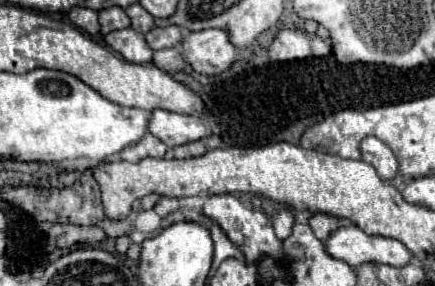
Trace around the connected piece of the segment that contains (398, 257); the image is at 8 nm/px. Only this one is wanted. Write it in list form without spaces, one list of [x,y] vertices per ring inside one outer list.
[[[346,225],[334,231],[324,245],[332,257],[346,261],[354,269],[362,263],[406,267],[414,257],[400,241],[390,237],[368,235],[356,225]]]

